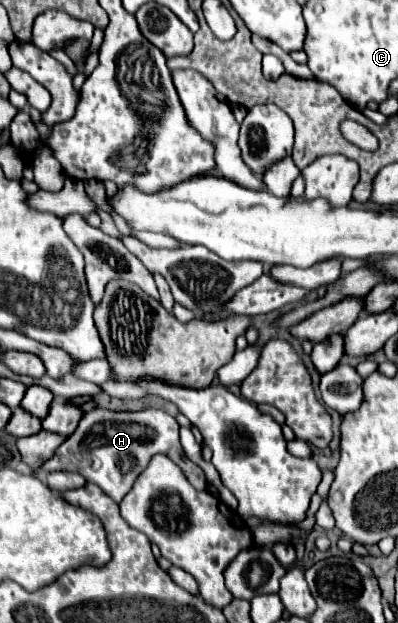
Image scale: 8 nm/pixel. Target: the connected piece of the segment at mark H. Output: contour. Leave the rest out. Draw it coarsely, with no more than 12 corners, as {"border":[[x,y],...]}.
{"border":[[162,409],[84,413],[40,471],[74,471],[116,503],[152,455],[206,489]]}

